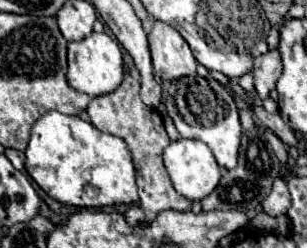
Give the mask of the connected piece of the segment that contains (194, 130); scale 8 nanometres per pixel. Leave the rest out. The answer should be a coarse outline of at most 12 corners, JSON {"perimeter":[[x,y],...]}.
{"perimeter":[[209,79],[213,115],[187,123],[175,105],[165,97],[181,137],[203,141],[225,169],[237,167],[239,111],[227,87]]}

